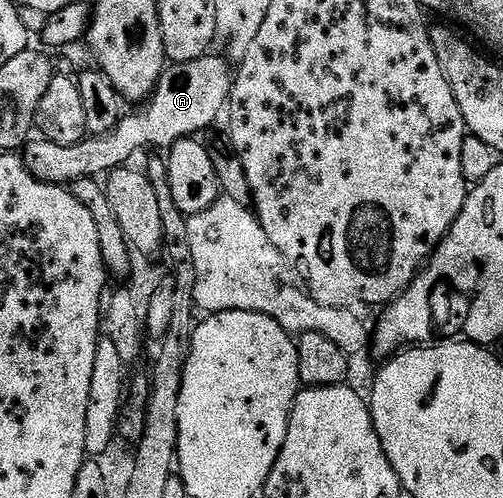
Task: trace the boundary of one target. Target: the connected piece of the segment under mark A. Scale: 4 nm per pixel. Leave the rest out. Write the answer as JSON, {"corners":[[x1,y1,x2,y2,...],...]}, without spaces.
{"corners":[[209,52,204,57,193,62,178,62,169,65,164,75,158,80,156,89,150,97,139,108,131,114,125,113,120,122,113,128,111,134,98,134,85,137,83,142,75,144,61,144,51,140,40,140,44,142,29,141,23,147,22,157,24,166,36,177,39,182,50,182,53,184,71,184,77,178,96,178,107,175,113,170,119,170,125,165,124,162,131,154,144,150,147,146,164,146,170,148,178,140,202,135,216,122,215,118,225,113,228,99,231,96,234,70,223,57]]}

